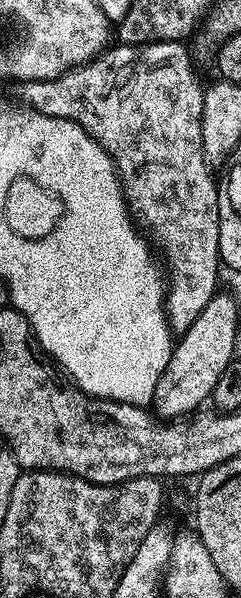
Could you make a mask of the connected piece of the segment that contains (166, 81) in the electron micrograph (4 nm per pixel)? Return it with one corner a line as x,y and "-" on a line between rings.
153,42
150,46
117,44
93,61
58,78
26,82
20,87
26,107
34,106
37,109
34,111
46,118
71,120
105,151
106,158
112,160
115,178
121,185
123,202
129,207
132,221
142,231
146,230
148,241
157,245
156,253
159,258
161,253
165,261
163,274
167,285
163,290
163,317
177,336
195,324
199,312
207,308
207,300
218,293
217,269
223,266
219,252
219,186
209,175
211,166
203,152
201,113
205,92
183,47
181,42

